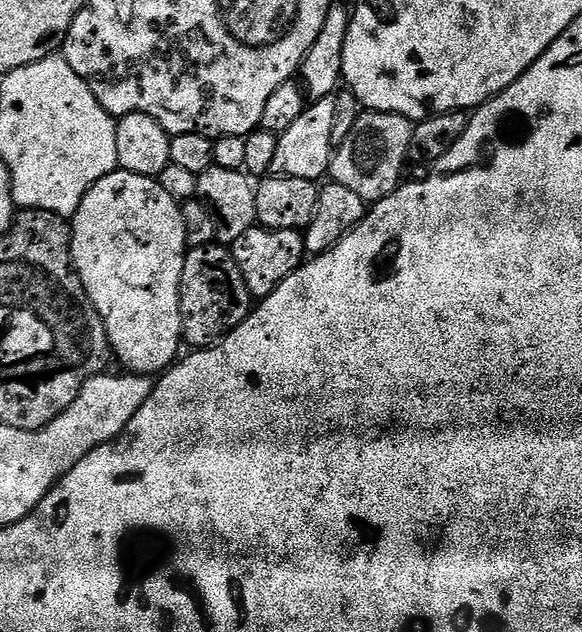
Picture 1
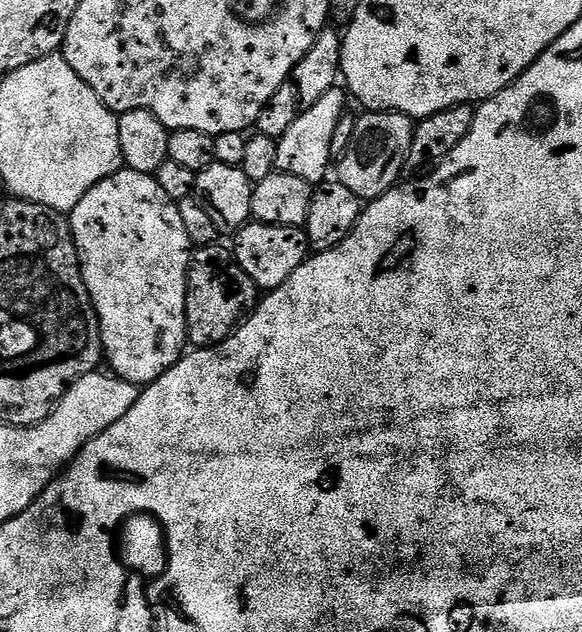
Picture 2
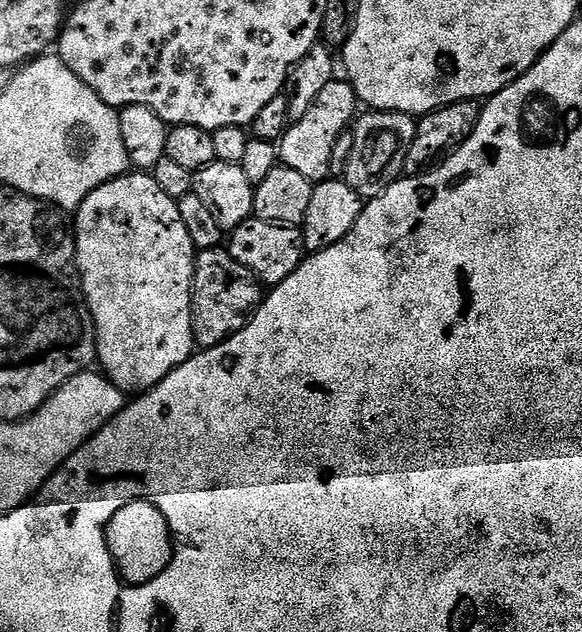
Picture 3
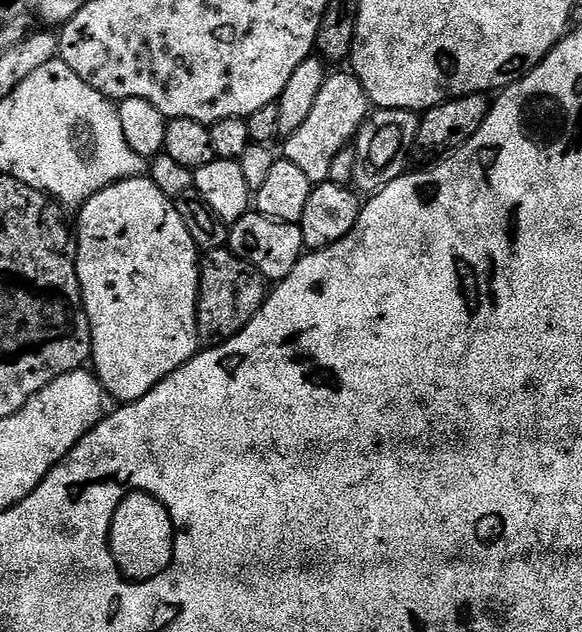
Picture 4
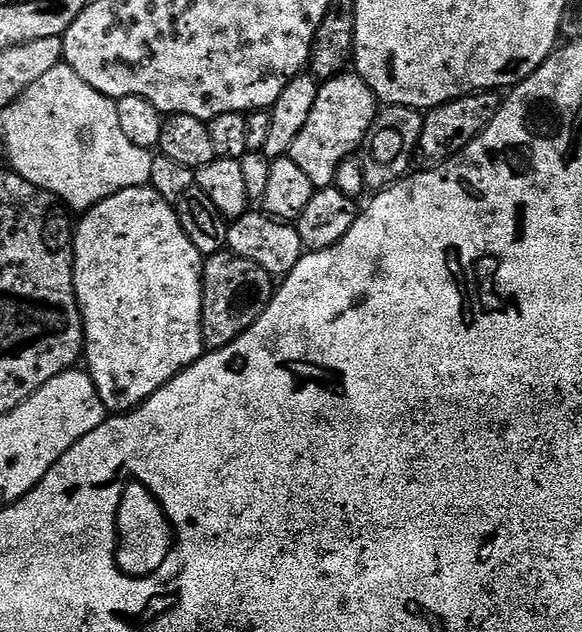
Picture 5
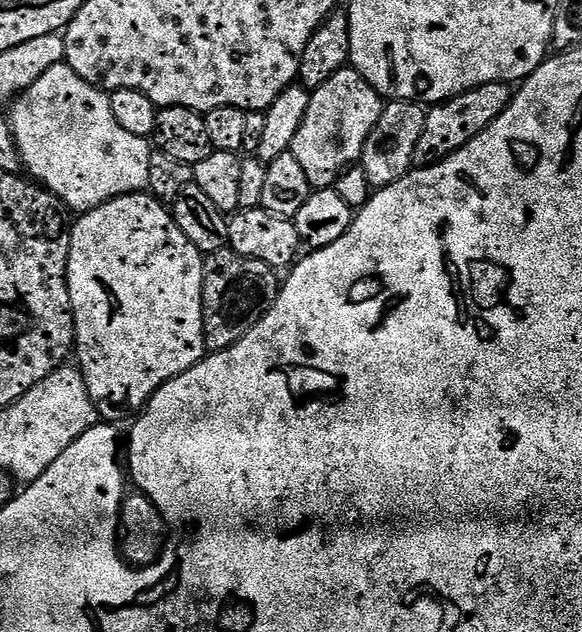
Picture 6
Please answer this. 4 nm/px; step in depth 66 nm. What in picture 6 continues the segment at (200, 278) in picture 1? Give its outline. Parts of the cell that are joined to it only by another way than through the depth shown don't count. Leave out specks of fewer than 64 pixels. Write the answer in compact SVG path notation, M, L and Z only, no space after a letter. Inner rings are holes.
M229 247L204 256L204 346L209 353L233 348L272 309L282 287L281 277L276 276L279 276L277 269L271 268L266 262L258 262L258 258L240 256Z

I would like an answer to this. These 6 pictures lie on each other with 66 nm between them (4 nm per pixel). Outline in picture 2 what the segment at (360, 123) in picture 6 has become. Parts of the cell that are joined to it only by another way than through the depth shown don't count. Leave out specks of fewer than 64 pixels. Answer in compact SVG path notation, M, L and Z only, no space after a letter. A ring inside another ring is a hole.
M337 86L330 89L326 94L322 94L322 98L318 98L318 102L314 102L314 106L304 108L303 111L301 111L300 117L294 122L294 126L290 126L290 130L286 130L286 134L280 137L278 141L278 162L276 166L279 171L285 172L286 174L294 174L313 186L319 186L329 179L330 165L334 160L331 154L334 130L337 129L339 120L346 115L344 96L346 100L345 89Z

